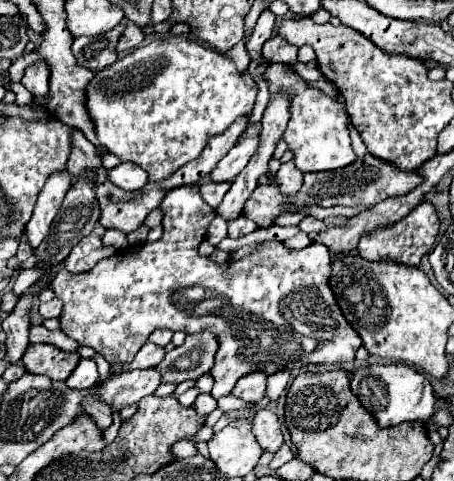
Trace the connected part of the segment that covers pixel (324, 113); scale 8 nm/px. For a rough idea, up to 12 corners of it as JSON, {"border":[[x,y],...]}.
{"border":[[288,63],[262,79],[290,95],[282,139],[302,173],[356,161],[344,103]]}

